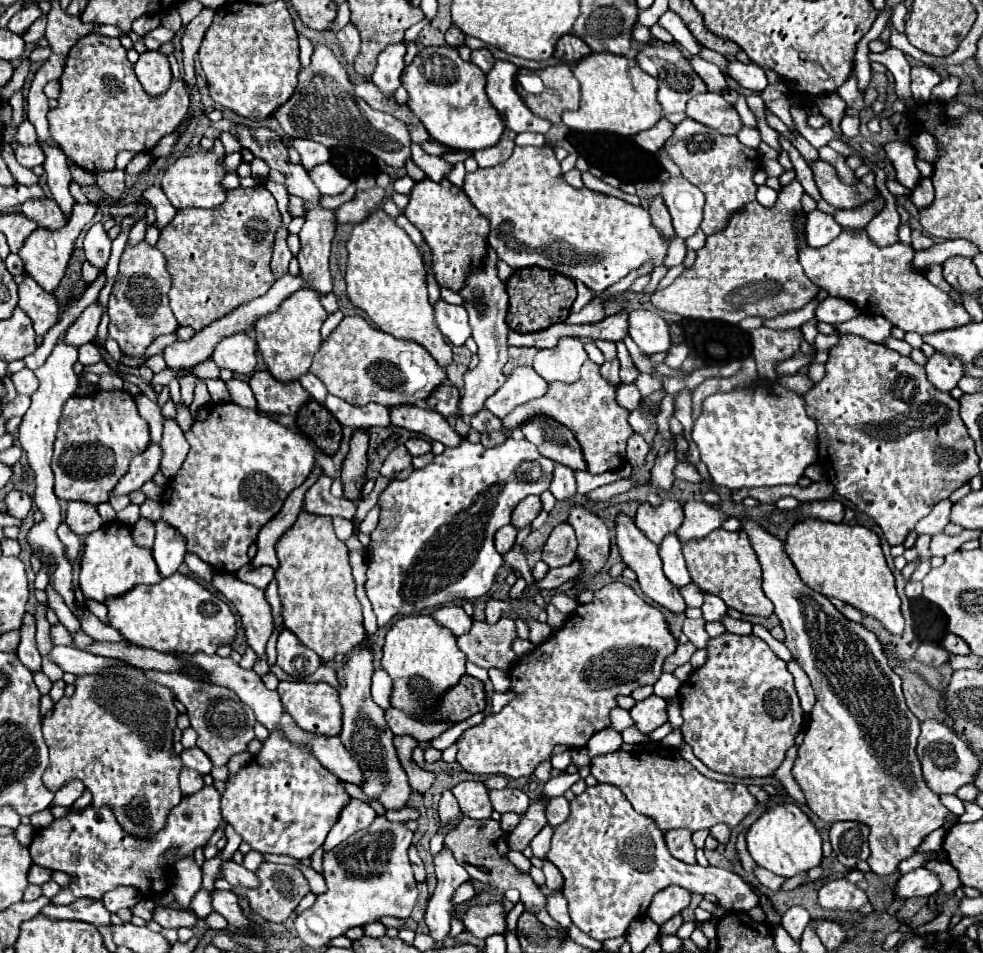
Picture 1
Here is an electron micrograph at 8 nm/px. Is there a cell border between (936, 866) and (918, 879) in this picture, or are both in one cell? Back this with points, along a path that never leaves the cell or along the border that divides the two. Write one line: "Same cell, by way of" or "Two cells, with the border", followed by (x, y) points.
Two cells, with the border (925, 867), (926, 869), (931, 869), (934, 873), (937, 873), (937, 876), (940, 878), (941, 881), (940, 891), (930, 896), (929, 898)

